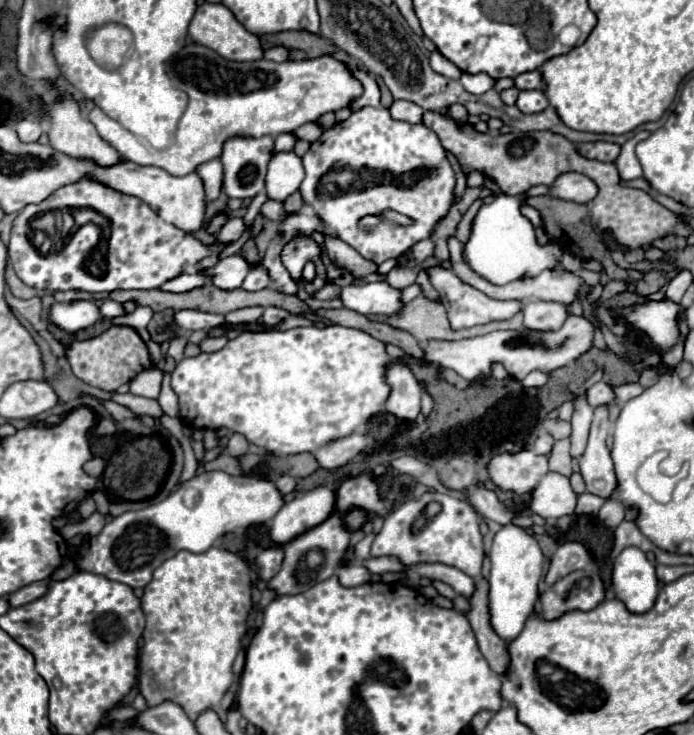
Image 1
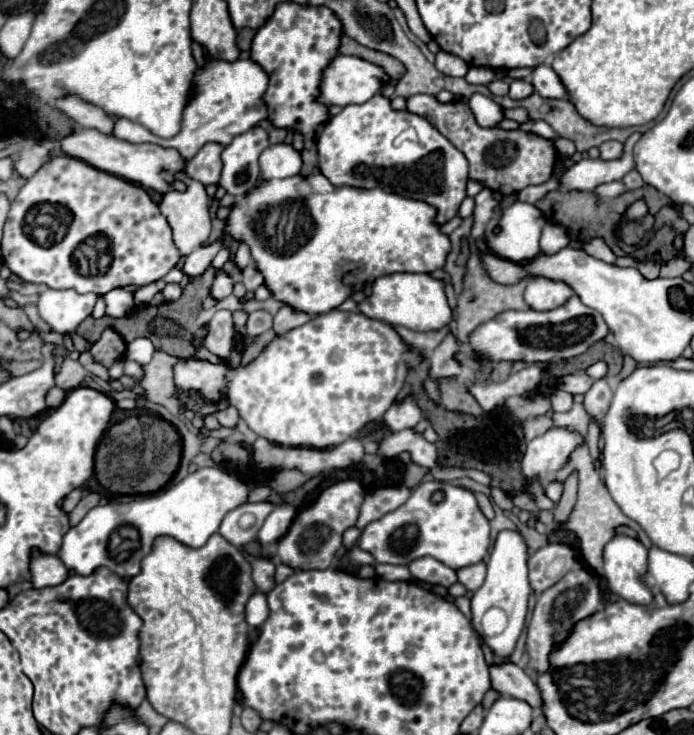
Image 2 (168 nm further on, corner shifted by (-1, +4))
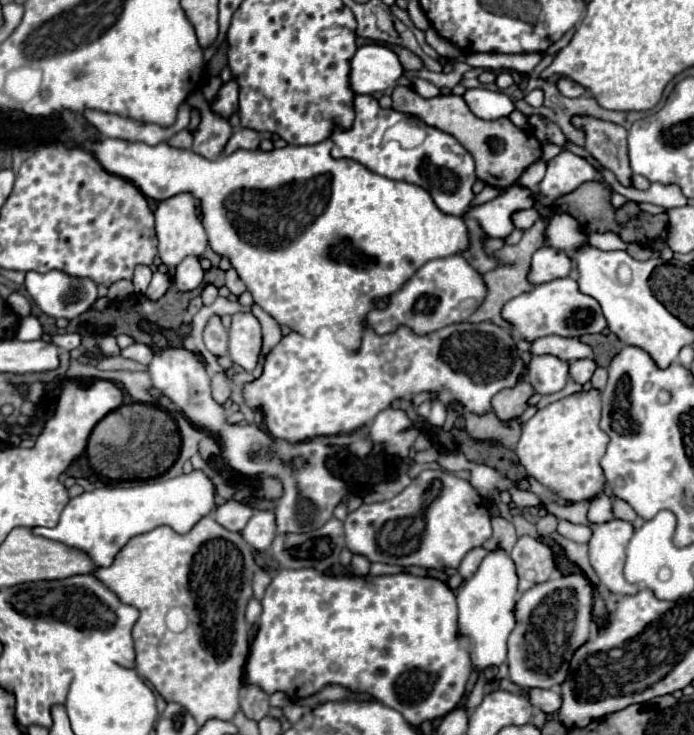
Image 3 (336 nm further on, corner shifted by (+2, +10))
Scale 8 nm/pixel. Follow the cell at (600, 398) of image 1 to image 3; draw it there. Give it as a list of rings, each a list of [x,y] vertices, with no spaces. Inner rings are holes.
[[[533,356],[529,362],[529,382],[539,394],[553,394],[565,388],[569,374],[569,362],[555,356]]]

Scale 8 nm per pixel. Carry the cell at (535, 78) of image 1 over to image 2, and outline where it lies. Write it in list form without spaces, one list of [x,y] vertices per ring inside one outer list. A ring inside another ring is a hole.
[[[540,64],[534,68],[534,74],[530,78],[534,90],[542,96],[542,98],[552,98],[552,100],[560,100],[566,98],[566,88],[562,84],[562,80],[558,78],[558,74],[548,66],[548,64]]]

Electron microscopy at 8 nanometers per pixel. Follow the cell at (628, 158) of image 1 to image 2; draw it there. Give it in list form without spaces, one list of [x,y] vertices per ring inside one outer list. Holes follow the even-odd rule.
[[[632,134],[624,144],[624,154],[618,160],[604,162],[604,160],[592,160],[582,158],[576,164],[568,166],[560,174],[560,190],[596,190],[600,184],[622,180],[626,172],[634,168],[632,160],[632,148],[640,134]]]

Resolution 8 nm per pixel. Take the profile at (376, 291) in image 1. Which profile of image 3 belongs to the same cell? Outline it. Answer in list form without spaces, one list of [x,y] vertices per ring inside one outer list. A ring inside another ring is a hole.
[[[455,254],[449,258],[431,260],[423,264],[413,274],[413,278],[409,278],[401,286],[401,290],[389,296],[385,308],[373,308],[367,314],[367,324],[377,334],[393,332],[399,324],[411,326],[417,334],[429,334],[445,326],[465,322],[473,314],[473,310],[479,308],[483,298],[485,298],[485,284],[481,280],[481,274],[477,274],[461,256]]]

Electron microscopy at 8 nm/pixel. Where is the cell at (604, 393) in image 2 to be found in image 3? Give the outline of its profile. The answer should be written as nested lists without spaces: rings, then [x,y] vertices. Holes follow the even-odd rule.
[[[577,360],[577,362],[571,362],[571,378],[577,382],[577,384],[587,384],[595,372],[597,364],[593,360]]]

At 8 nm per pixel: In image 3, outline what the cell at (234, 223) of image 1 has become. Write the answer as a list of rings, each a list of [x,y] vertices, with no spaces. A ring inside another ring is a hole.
[[[187,256],[177,268],[175,268],[175,286],[181,292],[195,290],[203,282],[203,268],[199,264],[197,256]]]

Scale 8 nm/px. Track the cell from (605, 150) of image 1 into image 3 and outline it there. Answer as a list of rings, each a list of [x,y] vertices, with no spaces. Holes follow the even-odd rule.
[[[573,118],[573,124],[585,130],[585,150],[607,170],[611,170],[623,186],[631,184],[627,130],[613,122],[595,118]]]

